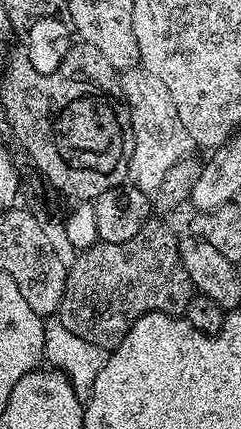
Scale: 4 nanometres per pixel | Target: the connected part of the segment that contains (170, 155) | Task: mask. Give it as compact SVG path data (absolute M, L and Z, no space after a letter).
M138 65L120 72L119 78L133 122L133 152L129 162L128 182L141 191L152 193L159 189L165 174L176 163L186 159L192 152L189 150L194 150L195 144L183 126L183 121L179 121L179 109L175 109L175 101L171 98L167 85L163 85L155 73Z

